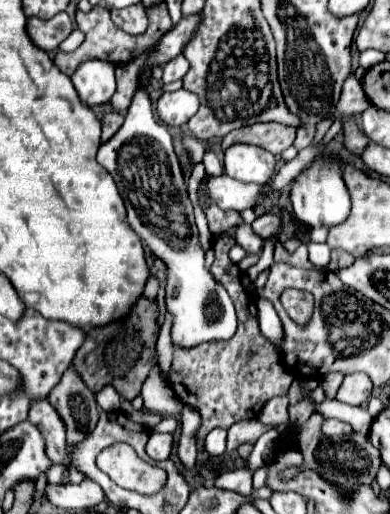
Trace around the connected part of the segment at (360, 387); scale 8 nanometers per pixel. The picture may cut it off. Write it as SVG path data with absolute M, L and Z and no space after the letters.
M365 373L345 375L337 393L337 401L347 405L363 405L365 401L369 401L371 389L373 389L373 383Z

